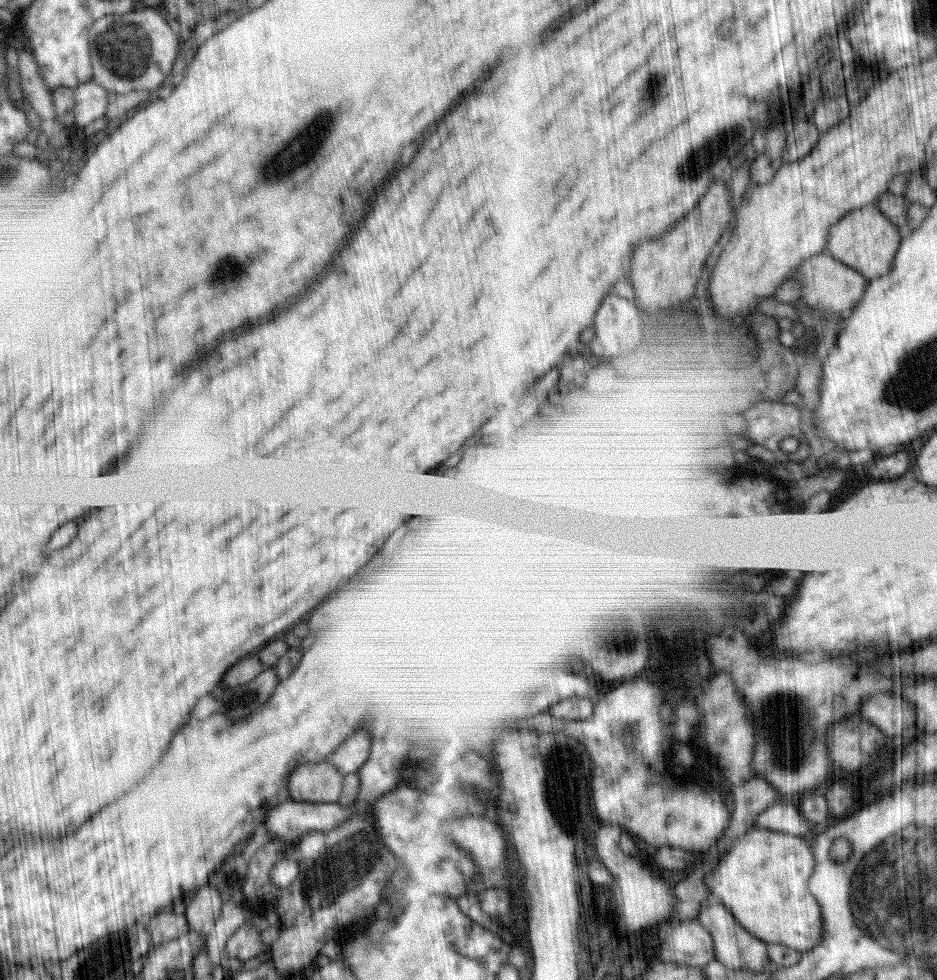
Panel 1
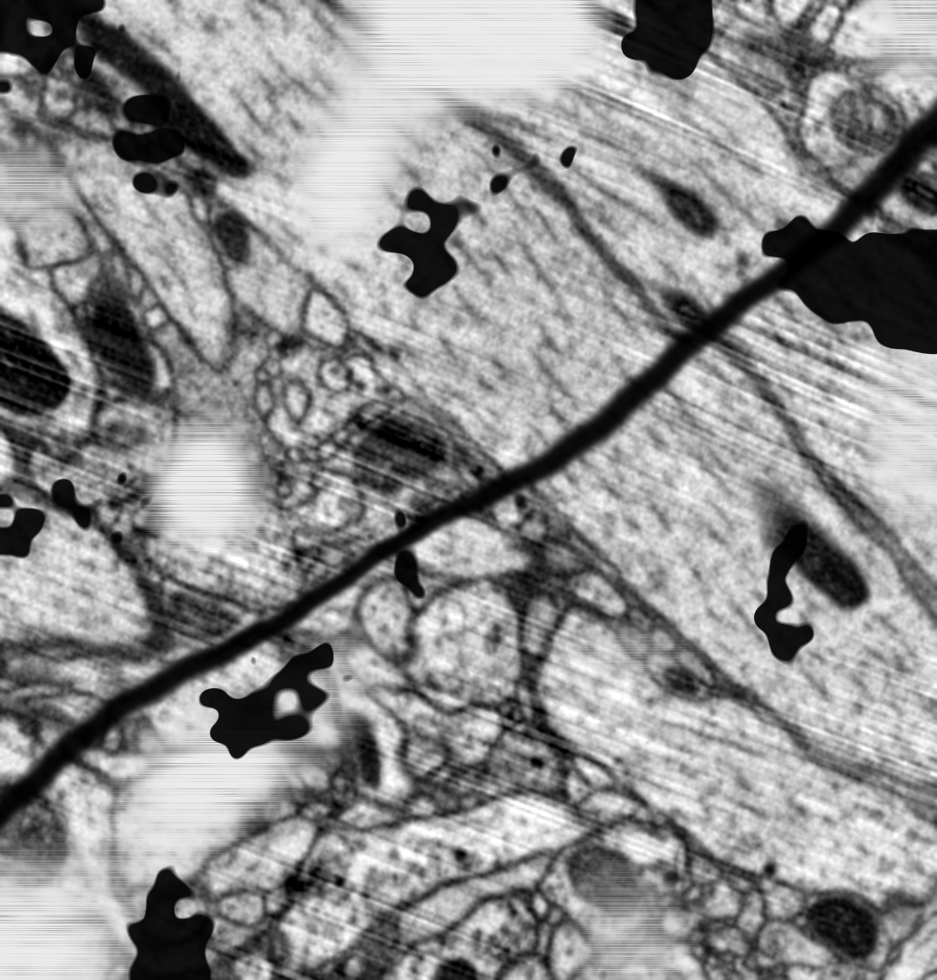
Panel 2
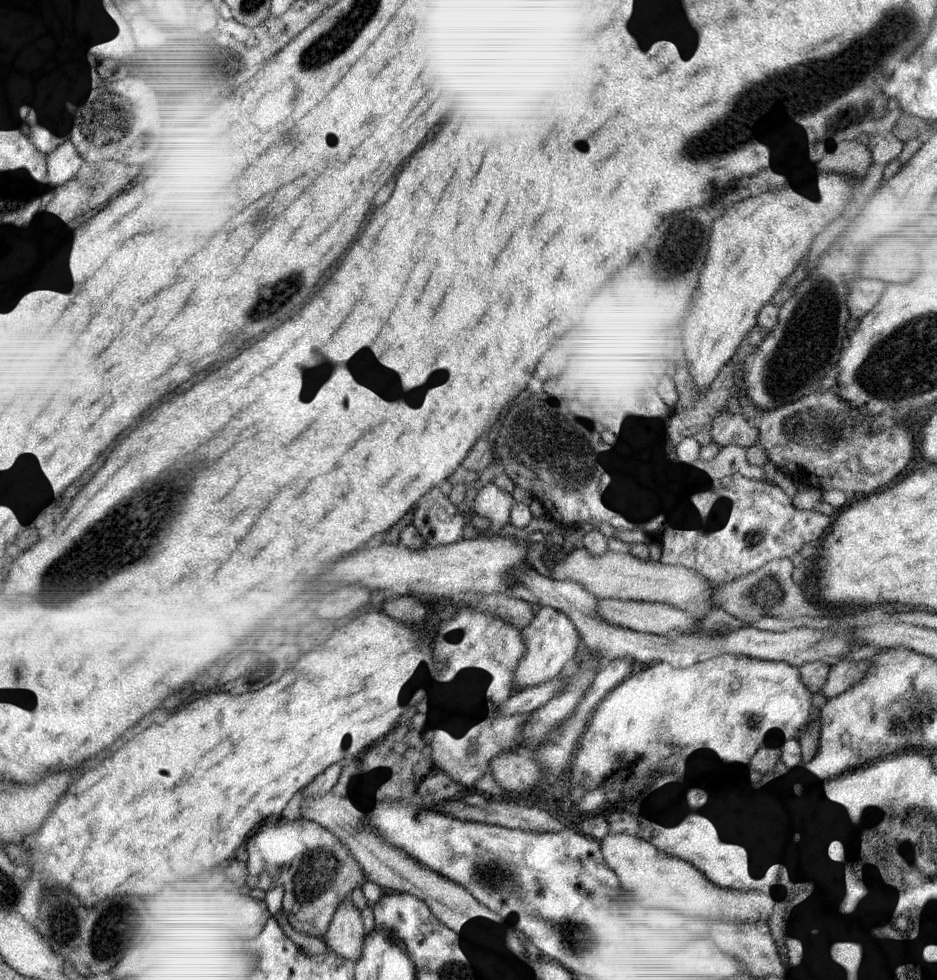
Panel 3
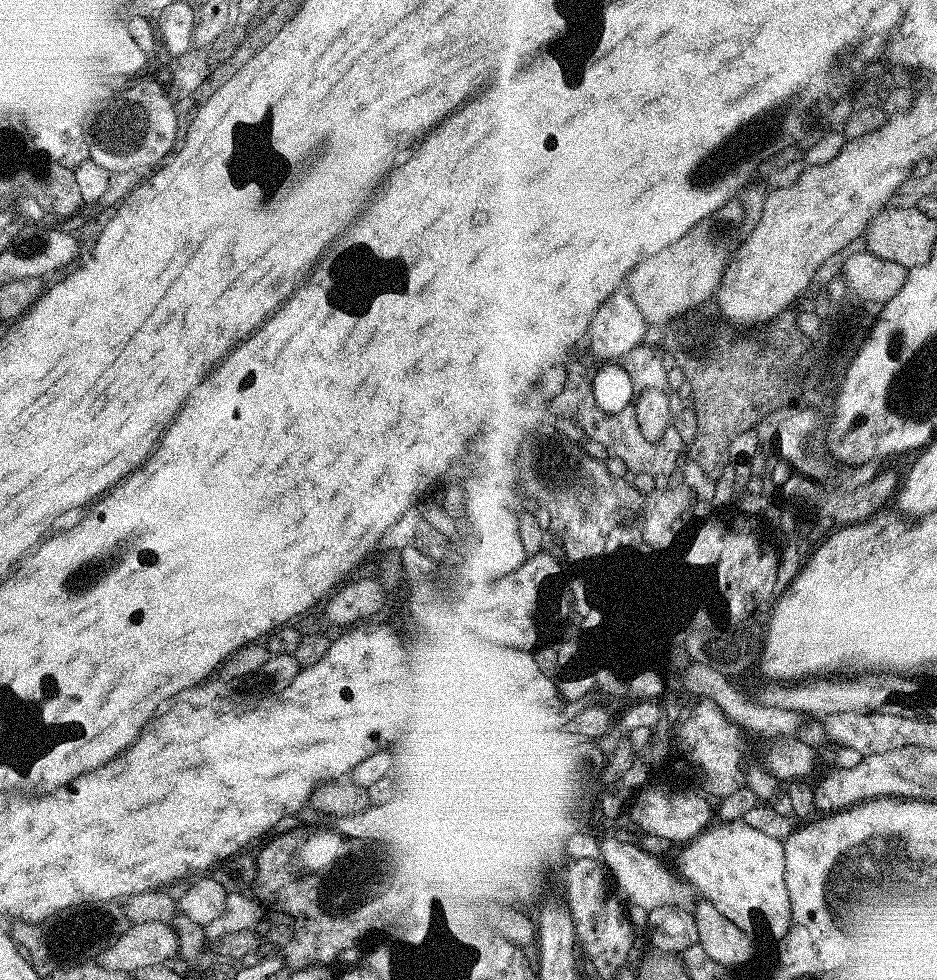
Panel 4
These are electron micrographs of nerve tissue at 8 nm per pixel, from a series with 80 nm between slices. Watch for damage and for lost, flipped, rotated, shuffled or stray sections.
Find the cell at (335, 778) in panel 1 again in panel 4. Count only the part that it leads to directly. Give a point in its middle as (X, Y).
(340, 798)

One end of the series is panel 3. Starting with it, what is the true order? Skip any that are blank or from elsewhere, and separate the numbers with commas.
3, 2, 4, 1

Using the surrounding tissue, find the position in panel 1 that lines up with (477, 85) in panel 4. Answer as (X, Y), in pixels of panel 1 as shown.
(475, 75)

